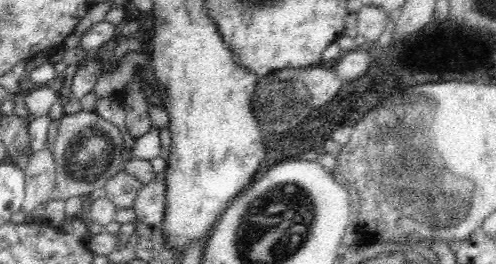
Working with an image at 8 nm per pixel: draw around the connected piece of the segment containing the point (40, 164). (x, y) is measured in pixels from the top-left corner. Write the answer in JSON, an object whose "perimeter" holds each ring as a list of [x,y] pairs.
{"perimeter":[[[46,144],[43,146],[36,155],[30,156],[25,169],[25,198],[21,209],[26,214],[50,199],[56,183],[53,151]]]}

